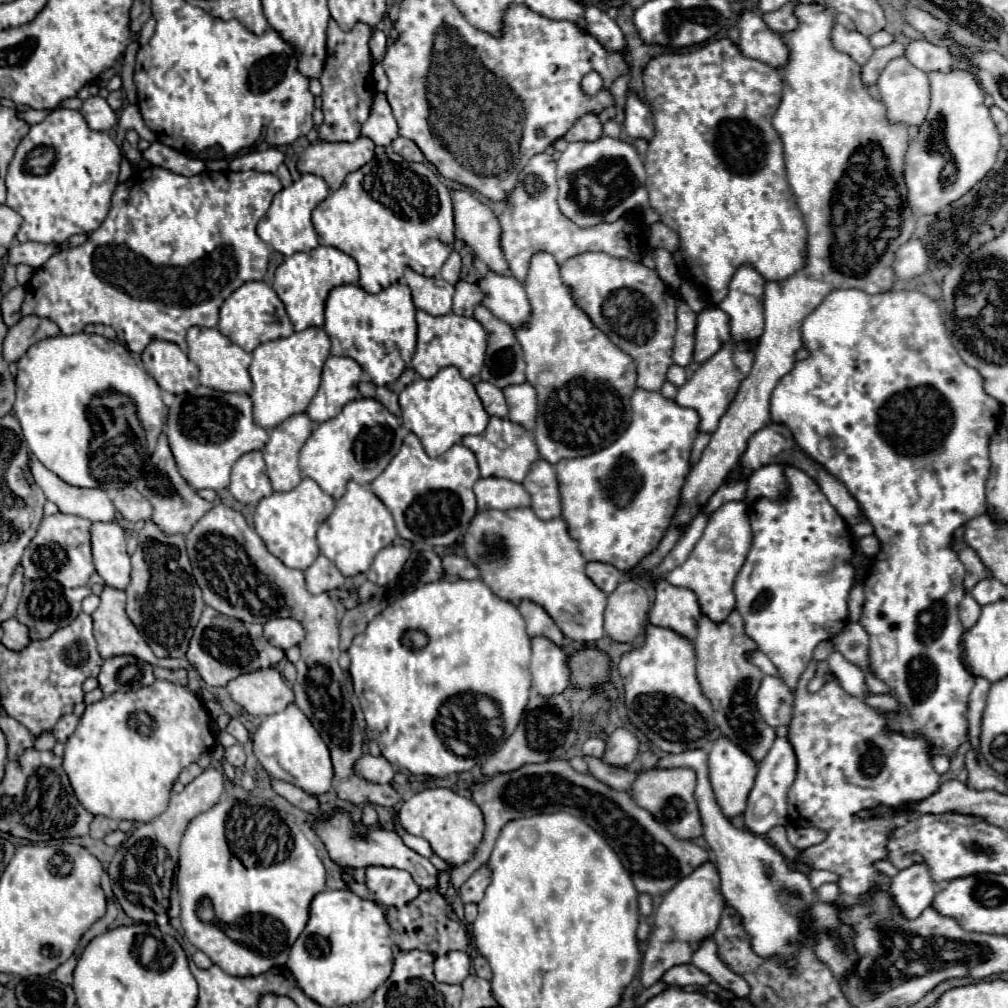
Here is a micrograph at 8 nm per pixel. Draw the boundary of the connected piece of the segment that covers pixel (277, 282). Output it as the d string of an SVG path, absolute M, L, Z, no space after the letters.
M316 247L308 253L294 253L292 257L284 259L284 263L276 269L274 277L274 289L282 303L286 305L288 317L296 331L304 331L308 327L322 327L324 325L324 305L328 299L328 293L346 283L358 281L358 265L356 261L338 251L336 247Z

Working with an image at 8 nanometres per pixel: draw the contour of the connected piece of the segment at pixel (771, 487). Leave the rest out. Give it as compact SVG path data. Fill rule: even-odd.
M764 465L750 475L746 503L756 501L760 495L768 499L780 499L786 491L784 471L778 471L778 465Z

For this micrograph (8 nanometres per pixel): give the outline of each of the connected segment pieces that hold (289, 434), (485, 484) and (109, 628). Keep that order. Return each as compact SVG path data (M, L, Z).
M306 413L292 415L270 431L270 441L262 449L268 477L274 491L292 491L300 481L298 453L310 437L314 423Z
M488 477L478 479L474 485L474 493L478 499L478 509L516 509L516 507L528 507L530 495L526 489L510 479L500 477Z
M104 587L102 595L100 595L100 605L92 613L92 619L94 619L96 641L98 641L98 653L102 655L102 659L108 659L114 655L134 655L134 657L140 657L142 661L148 661L152 665L158 663L154 653L150 651L150 647L146 645L146 641L140 637L138 629L132 625L130 617L126 615L126 593L124 591Z

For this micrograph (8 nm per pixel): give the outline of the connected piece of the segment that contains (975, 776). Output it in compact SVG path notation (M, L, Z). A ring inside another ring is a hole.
M970 749L966 753L966 771L968 771L968 781L966 781L968 787L976 791L984 791L984 789L1004 791L1004 779L998 773L994 773L990 767L980 763L976 749Z

